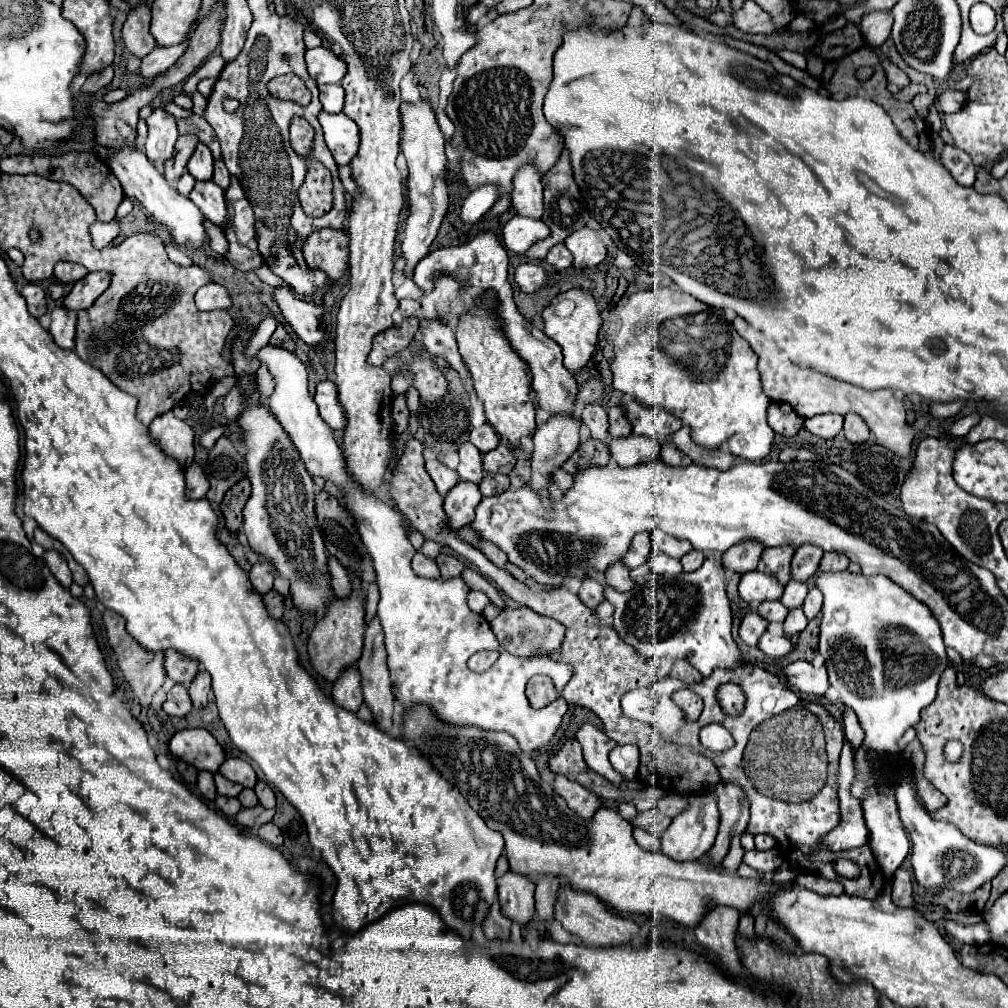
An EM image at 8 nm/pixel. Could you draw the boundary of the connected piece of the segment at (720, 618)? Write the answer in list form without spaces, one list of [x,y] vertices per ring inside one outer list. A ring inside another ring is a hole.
[[[708,557],[694,573],[680,573],[658,587],[636,587],[632,591],[614,591],[604,587],[604,597],[614,605],[614,629],[642,657],[686,659],[702,675],[710,675],[714,667],[732,669],[740,659],[740,651],[730,635],[732,611],[726,597],[726,569],[722,559]]]

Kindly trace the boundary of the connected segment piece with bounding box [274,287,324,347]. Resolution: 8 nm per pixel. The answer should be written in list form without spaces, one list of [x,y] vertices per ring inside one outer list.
[[[278,287],[274,293],[276,303],[282,309],[282,315],[292,325],[296,335],[310,347],[318,347],[324,339],[324,333],[320,331],[320,319],[324,313],[324,307],[318,307],[314,303],[306,303],[300,299],[294,299],[286,287]]]

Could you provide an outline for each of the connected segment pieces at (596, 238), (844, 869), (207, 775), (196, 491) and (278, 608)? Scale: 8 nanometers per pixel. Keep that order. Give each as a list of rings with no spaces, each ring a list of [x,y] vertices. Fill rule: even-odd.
[[[590,227],[574,231],[568,239],[564,239],[564,245],[574,255],[574,267],[596,267],[606,257],[606,247],[600,235]]]
[[[836,859],[836,863],[832,863],[832,867],[840,877],[846,877],[846,879],[856,879],[856,875],[860,875],[860,867],[856,863],[852,863],[850,859]]]
[[[200,771],[200,773],[198,773],[198,789],[200,789],[200,793],[202,793],[208,801],[214,801],[214,799],[216,799],[214,775],[212,775],[210,771]]]
[[[192,463],[184,471],[184,475],[186,475],[186,495],[188,495],[188,499],[192,499],[192,501],[204,499],[210,485],[208,485],[208,479],[206,479],[202,467],[196,465],[196,463]]]
[[[274,591],[266,593],[264,595],[264,605],[266,605],[266,611],[272,619],[280,619],[282,617],[282,597]]]

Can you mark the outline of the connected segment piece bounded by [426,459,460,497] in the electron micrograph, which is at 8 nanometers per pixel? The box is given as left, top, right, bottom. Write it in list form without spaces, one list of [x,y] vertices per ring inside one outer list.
[[[434,459],[434,461],[426,461],[426,471],[428,471],[428,475],[432,477],[432,481],[434,481],[434,485],[436,485],[436,489],[438,489],[438,493],[444,497],[456,483],[458,483],[458,473],[456,471],[452,471],[452,469],[448,469],[444,463],[440,463],[438,459]]]

